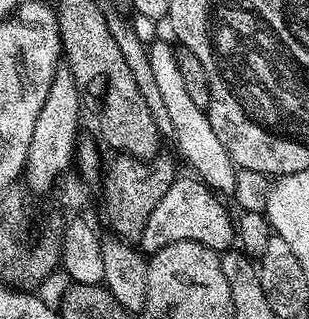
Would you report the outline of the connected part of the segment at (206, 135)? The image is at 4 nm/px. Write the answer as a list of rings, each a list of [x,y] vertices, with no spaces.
[[[164,41],[150,43],[147,48],[149,64],[152,68],[152,77],[155,78],[156,89],[163,98],[164,105],[168,110],[168,117],[171,118],[173,133],[171,140],[181,157],[188,161],[194,169],[193,174],[202,180],[210,190],[225,195],[233,194],[235,189],[235,173],[238,170],[237,164],[228,157],[227,150],[221,144],[219,137],[213,132],[211,119],[207,117],[205,108],[194,104],[186,91],[185,82],[181,78],[179,61],[175,48],[171,48]]]

